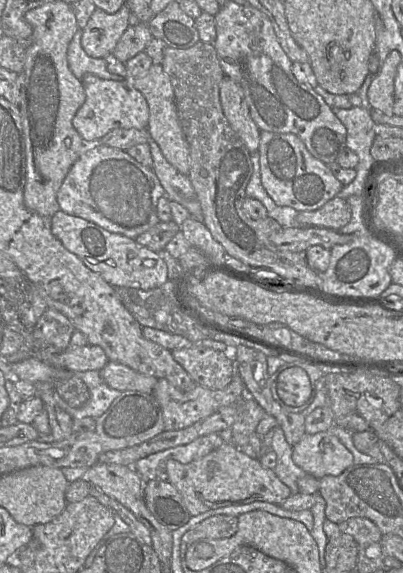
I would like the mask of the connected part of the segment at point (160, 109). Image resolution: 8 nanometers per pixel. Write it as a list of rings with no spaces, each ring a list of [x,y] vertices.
[[[152,64],[142,75],[133,79],[134,87],[142,93],[149,107],[148,133],[158,144],[165,159],[179,173],[188,175],[190,170],[190,150],[180,125],[172,84],[161,64]]]

